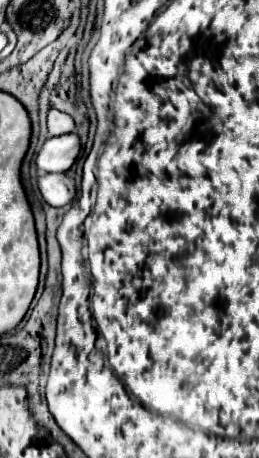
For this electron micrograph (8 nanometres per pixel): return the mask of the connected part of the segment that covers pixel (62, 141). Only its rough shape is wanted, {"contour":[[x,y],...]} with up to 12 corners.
{"contour":[[76,134],[48,138],[36,154],[40,172],[66,172],[80,154]]}

